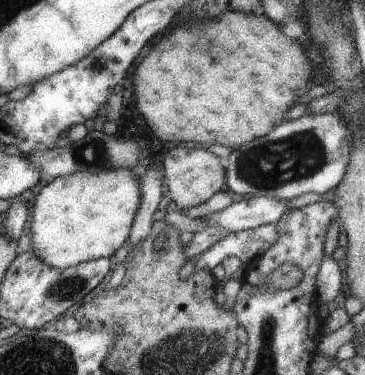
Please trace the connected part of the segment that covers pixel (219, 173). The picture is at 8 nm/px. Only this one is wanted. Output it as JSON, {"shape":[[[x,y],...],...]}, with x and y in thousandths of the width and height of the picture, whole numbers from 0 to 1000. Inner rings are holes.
{"shape":[[[479,392],[466,397],[449,421],[449,477],[458,488],[463,525],[501,557],[523,557],[578,531],[605,509],[619,485],[619,443],[592,411],[553,392]]]}

